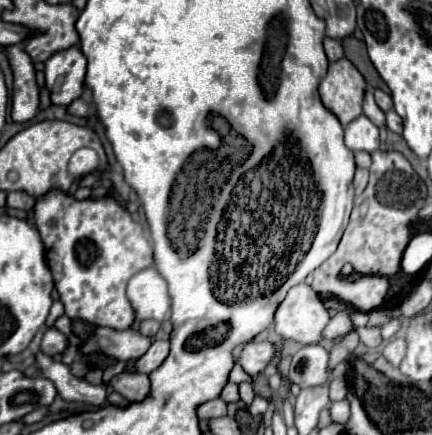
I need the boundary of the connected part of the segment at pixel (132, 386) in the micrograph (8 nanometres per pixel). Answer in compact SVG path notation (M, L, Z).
M122 373L110 381L112 389L124 395L130 403L140 403L150 391L150 377L146 373Z

